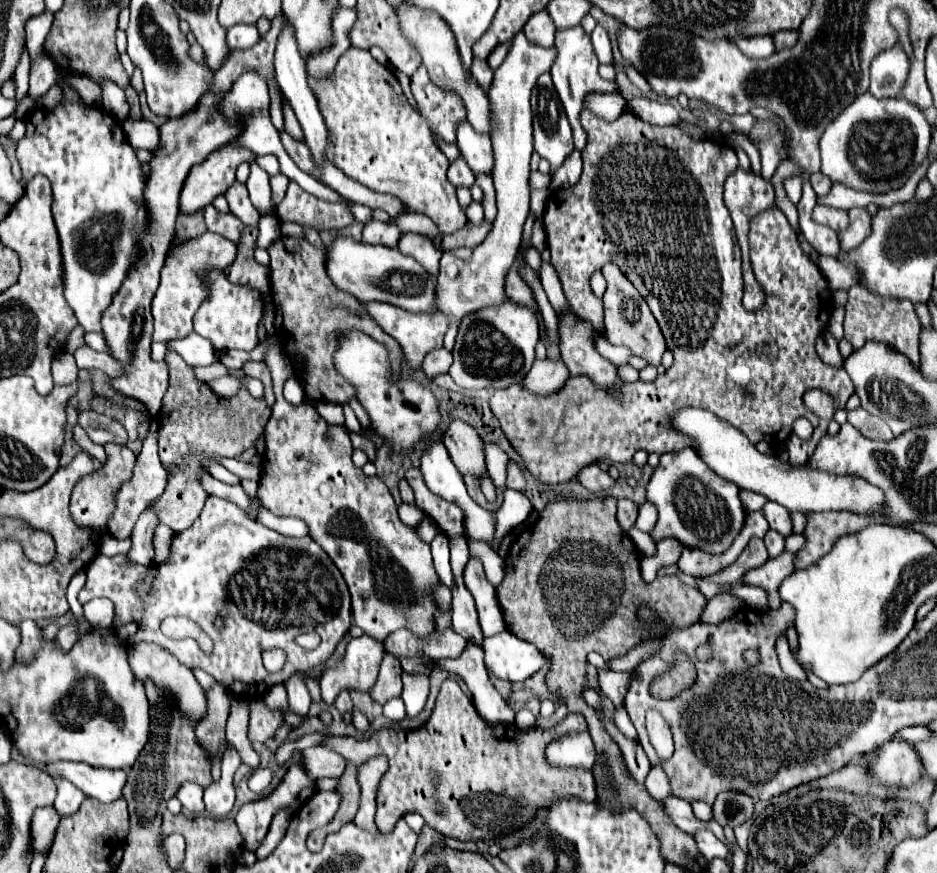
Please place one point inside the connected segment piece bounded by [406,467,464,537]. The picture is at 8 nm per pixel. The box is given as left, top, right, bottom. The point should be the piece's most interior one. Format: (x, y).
(448, 518)

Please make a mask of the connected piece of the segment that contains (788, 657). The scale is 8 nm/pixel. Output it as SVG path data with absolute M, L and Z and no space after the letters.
M782 634L778 637L776 641L776 651L778 654L780 666L787 677L800 681L807 679L806 673L798 665L791 654L785 634Z

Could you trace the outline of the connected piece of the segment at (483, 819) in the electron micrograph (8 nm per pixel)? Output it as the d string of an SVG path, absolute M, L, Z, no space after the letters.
M446 679L442 683L440 695L436 699L436 707L428 723L416 731L378 731L368 741L356 741L354 737L326 737L322 741L324 747L340 753L346 759L346 769L336 785L340 793L340 809L332 823L325 825L320 831L314 833L314 839L327 837L330 833L338 831L342 825L352 821L358 812L360 803L360 783L358 783L358 767L376 755L385 755L388 759L388 771L380 779L378 793L376 793L376 825L382 833L390 833L392 825L404 813L420 813L428 827L436 829L446 837L454 837L460 841L492 841L502 835L510 835L512 829L520 829L528 823L540 807L546 807L548 801L576 795L584 801L596 801L596 785L594 777L588 769L562 769L546 761L546 747L548 743L560 739L572 731L586 731L586 719L578 713L570 713L558 727L546 731L540 727L534 729L518 729L514 723L508 725L488 725L476 711L474 703L462 693L456 681Z

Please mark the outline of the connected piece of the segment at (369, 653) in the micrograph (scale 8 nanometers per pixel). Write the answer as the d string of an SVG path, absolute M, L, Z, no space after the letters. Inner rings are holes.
M362 635L348 643L346 655L334 667L328 667L320 679L322 701L332 705L340 691L370 691L376 683L378 665L384 657L382 645Z

